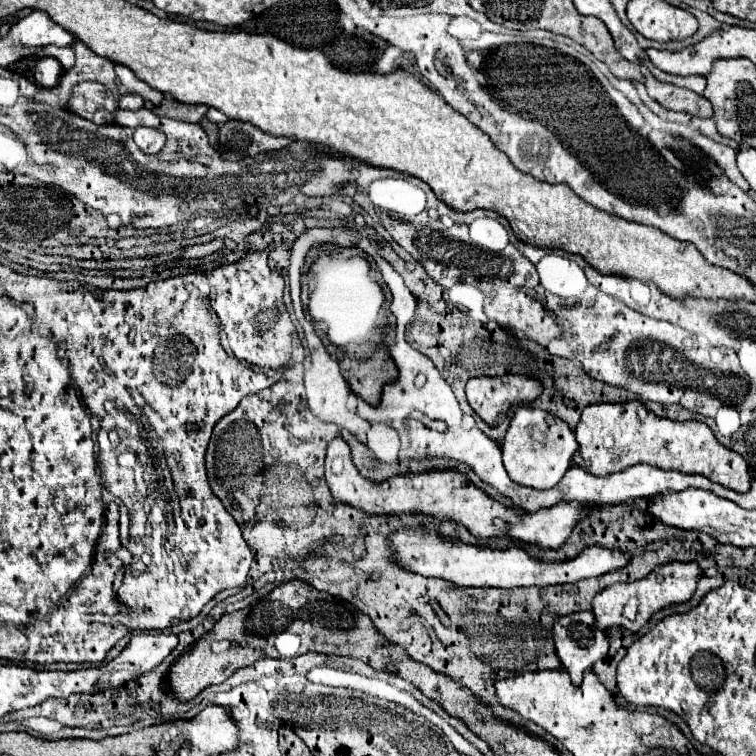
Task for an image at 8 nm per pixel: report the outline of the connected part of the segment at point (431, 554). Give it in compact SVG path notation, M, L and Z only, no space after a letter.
M398 531L392 533L394 557L402 567L426 575L426 577L442 577L456 585L472 585L472 587L526 587L526 585L556 585L556 583L576 583L586 577L598 577L620 569L626 565L628 555L620 551L610 551L604 547L588 547L578 557L566 563L540 563L536 557L530 557L526 551L514 547L508 551L492 551L470 547L460 541L442 539L438 533L426 531Z

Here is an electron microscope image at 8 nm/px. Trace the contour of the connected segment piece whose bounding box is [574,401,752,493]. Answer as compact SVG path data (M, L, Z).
M640 401L628 403L598 403L582 411L580 423L574 429L580 449L574 453L574 463L596 477L624 471L638 463L656 465L680 473L698 473L714 483L734 491L750 487L752 473L744 457L716 441L706 423L700 421L672 421L648 411Z

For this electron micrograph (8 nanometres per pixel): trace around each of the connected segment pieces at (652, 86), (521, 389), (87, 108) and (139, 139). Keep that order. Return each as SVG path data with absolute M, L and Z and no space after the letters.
M646 73L644 85L646 85L648 95L670 111L686 111L686 113L698 115L698 117L712 117L710 101L690 89L662 83L652 73Z
M526 375L476 377L466 383L466 397L474 413L488 425L500 425L518 403L532 403L544 385Z
M88 81L74 87L74 93L70 97L70 107L74 113L94 121L96 125L112 123L112 115L118 109L108 89L102 89L102 85L94 85Z
M138 127L134 129L134 135L132 135L134 143L148 155L156 155L162 151L164 147L164 133L158 131L158 129L150 129L150 127Z

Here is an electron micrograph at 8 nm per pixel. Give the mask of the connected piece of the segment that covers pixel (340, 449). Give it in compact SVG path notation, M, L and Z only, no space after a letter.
M334 439L328 445L326 453L326 483L334 499L356 507L364 513L372 515L390 515L390 513L424 513L446 521L456 521L464 525L474 537L490 539L490 537L512 537L516 541L536 545L542 549L554 549L564 545L572 527L586 517L588 505L574 503L558 503L550 509L542 509L538 513L516 513L506 509L502 503L490 499L484 491L472 485L464 475L456 471L432 471L422 475L400 475L392 477L384 483L372 483L364 479L350 459L350 449L342 439Z

